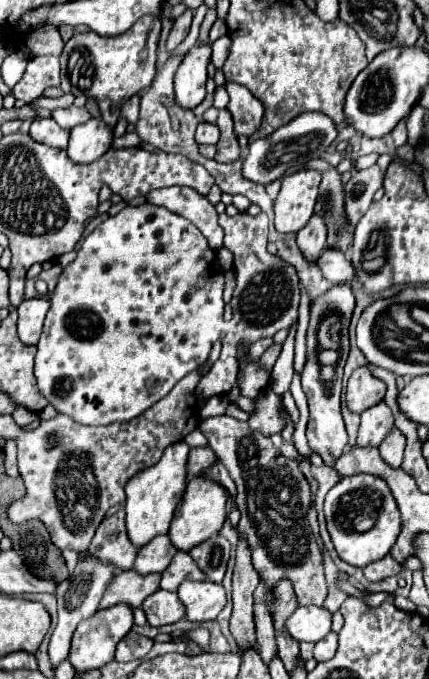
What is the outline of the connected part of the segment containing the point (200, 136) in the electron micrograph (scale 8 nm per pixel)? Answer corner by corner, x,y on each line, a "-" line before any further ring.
201,122
197,126
195,140
197,140
197,144
217,144
219,128
215,128
215,124
211,124
211,122

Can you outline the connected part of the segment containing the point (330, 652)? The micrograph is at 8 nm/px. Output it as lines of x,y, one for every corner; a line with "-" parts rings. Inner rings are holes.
329,632
323,640
319,640
315,644
315,660
323,662
323,660
331,660
331,656
335,656
337,652
337,634

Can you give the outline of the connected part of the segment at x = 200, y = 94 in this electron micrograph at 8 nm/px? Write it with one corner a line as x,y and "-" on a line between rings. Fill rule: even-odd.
199,46
199,48
191,48
183,58
175,74
177,106
191,110
203,102
209,56
211,56
211,46

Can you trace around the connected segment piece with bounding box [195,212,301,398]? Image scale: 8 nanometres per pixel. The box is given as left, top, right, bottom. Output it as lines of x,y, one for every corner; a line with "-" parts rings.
239,212
235,216
219,214
219,224
225,230
225,246
233,252
233,268
237,274
237,286
231,298
233,318
227,324
227,332
223,336
223,350
219,360
211,366
211,370
197,384
195,394
199,398
211,398
225,394
233,388
239,368
237,348
245,344
249,348
253,342
261,338
273,338
273,334
281,328
291,328
297,322
299,308
299,276
295,266
285,264
279,256
267,252
267,214
259,212
251,216
247,212

